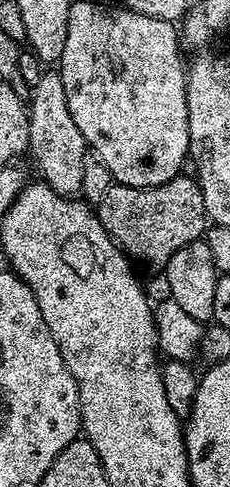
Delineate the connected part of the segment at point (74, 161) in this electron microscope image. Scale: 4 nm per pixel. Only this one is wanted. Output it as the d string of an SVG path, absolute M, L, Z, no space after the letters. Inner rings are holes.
M44 73L40 81L32 88L28 95L28 148L29 158L34 158L38 166L41 182L47 183L58 195L74 197L81 192L84 181L84 161L88 154L86 138L76 129L76 121L72 121L72 113L68 113L68 97L64 97L64 81L61 74Z

